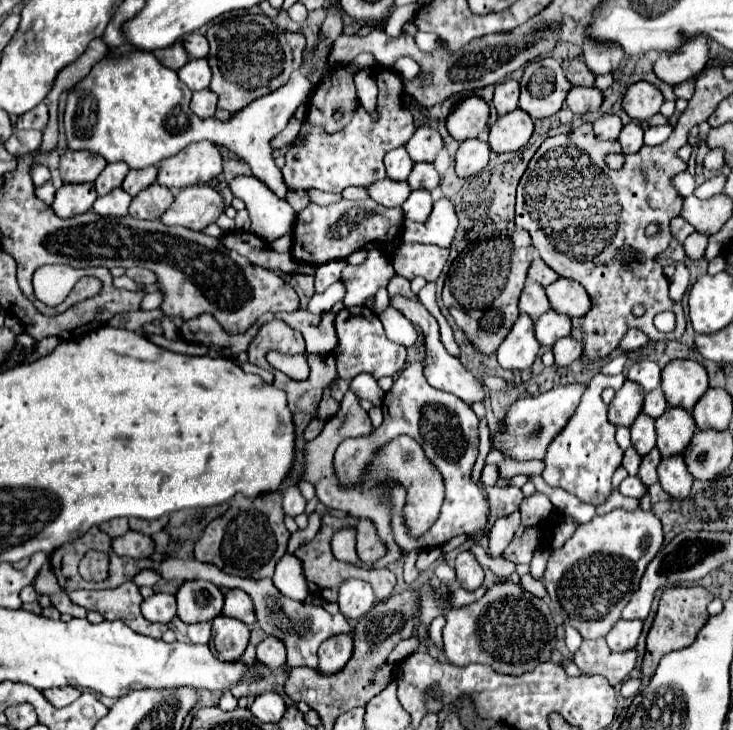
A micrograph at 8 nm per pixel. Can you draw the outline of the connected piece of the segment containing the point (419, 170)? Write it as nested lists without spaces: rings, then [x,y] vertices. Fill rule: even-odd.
[[[421,162],[421,164],[415,164],[413,166],[413,172],[409,176],[409,186],[411,190],[435,190],[439,186],[439,174],[435,170],[433,164],[427,164],[427,162]]]

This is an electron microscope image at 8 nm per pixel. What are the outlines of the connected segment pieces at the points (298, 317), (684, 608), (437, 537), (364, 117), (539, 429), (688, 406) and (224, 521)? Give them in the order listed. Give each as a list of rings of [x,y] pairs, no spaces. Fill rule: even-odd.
[[[297,310],[293,314],[265,314],[269,320],[283,320],[287,326],[293,330],[299,330],[301,336],[305,338],[307,352],[333,352],[337,344],[335,336],[335,314],[325,312],[325,314],[309,314],[305,310]]]
[[[673,586],[663,590],[661,600],[659,600],[659,610],[655,614],[653,626],[647,634],[647,652],[641,664],[641,674],[643,676],[653,676],[655,668],[659,664],[659,660],[673,652],[673,650],[681,650],[689,644],[693,644],[697,632],[707,624],[709,614],[707,614],[707,604],[713,600],[713,594],[709,590],[705,590],[703,586]]]
[[[417,362],[417,364],[409,364],[399,374],[393,388],[385,394],[383,416],[385,416],[383,424],[377,430],[373,430],[371,434],[361,436],[361,438],[347,438],[339,444],[339,448],[335,452],[335,462],[333,462],[339,488],[351,490],[351,488],[363,486],[365,468],[377,456],[377,452],[385,444],[389,444],[389,440],[393,440],[401,434],[407,434],[423,446],[423,450],[427,452],[427,458],[441,470],[443,480],[445,480],[445,502],[441,506],[441,514],[439,514],[437,522],[433,524],[433,528],[421,538],[411,538],[407,528],[403,526],[403,518],[401,518],[401,510],[405,506],[405,492],[401,490],[399,484],[393,482],[393,486],[387,488],[387,494],[389,494],[389,500],[393,506],[391,532],[393,532],[399,548],[403,552],[425,550],[425,548],[433,548],[433,546],[443,546],[453,536],[461,536],[461,534],[471,536],[475,532],[481,532],[487,536],[489,532],[485,530],[485,524],[489,520],[489,502],[487,502],[485,494],[477,488],[477,484],[473,484],[473,480],[471,480],[471,470],[477,460],[477,448],[479,448],[479,436],[477,436],[479,420],[477,420],[475,412],[471,410],[471,406],[465,404],[463,400],[459,400],[455,394],[433,388],[423,376],[423,362]]]
[[[381,70],[375,76],[379,88],[379,122],[373,122],[371,116],[359,108],[345,126],[345,130],[337,134],[325,134],[321,128],[311,128],[307,134],[305,146],[299,150],[289,150],[287,164],[283,166],[283,180],[293,190],[317,188],[323,192],[341,194],[347,186],[371,186],[377,180],[385,178],[383,156],[389,150],[395,150],[407,144],[409,136],[415,132],[413,118],[409,110],[401,108],[403,102],[403,82],[391,70]]]
[[[565,384],[565,386],[555,386],[537,396],[519,398],[515,404],[511,404],[503,422],[499,424],[495,438],[493,438],[493,448],[499,450],[503,456],[517,460],[517,462],[543,460],[547,446],[565,428],[565,424],[569,422],[569,418],[575,412],[583,392],[585,392],[585,386],[581,386],[581,384]]]
[[[671,360],[661,370],[661,388],[669,406],[691,412],[709,388],[707,370],[695,360]]]
[[[267,492],[257,496],[257,500],[247,500],[245,496],[233,496],[229,510],[215,518],[195,542],[193,556],[201,562],[211,562],[223,572],[245,578],[271,578],[275,564],[287,552],[289,532],[283,524],[281,492]]]

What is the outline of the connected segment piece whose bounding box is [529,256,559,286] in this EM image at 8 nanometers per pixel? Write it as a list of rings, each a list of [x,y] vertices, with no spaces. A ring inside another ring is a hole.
[[[539,256],[533,260],[533,264],[531,264],[531,268],[529,268],[529,280],[537,282],[537,284],[541,284],[541,286],[549,286],[549,284],[553,284],[557,278],[559,278],[557,272],[553,272],[547,264],[543,264],[543,260],[541,260]]]

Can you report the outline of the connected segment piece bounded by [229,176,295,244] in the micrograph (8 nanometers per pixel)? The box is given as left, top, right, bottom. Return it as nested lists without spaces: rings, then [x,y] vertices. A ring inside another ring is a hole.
[[[235,176],[229,182],[229,190],[245,202],[251,218],[251,232],[255,236],[269,244],[285,234],[291,234],[295,220],[293,208],[285,200],[277,198],[259,178]]]

